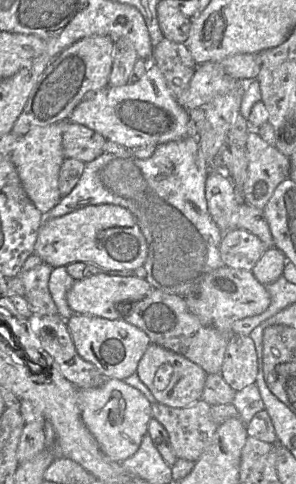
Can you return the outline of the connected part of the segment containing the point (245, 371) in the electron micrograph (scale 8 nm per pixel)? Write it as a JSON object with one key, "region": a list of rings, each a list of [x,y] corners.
{"region":[[[230,334],[220,375],[235,391],[254,384],[258,373],[257,353],[249,336]]]}

